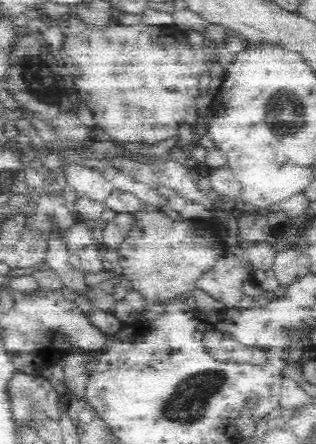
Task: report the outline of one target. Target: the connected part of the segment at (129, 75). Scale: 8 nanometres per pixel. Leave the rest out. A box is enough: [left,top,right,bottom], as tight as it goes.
[58,17,207,145]

